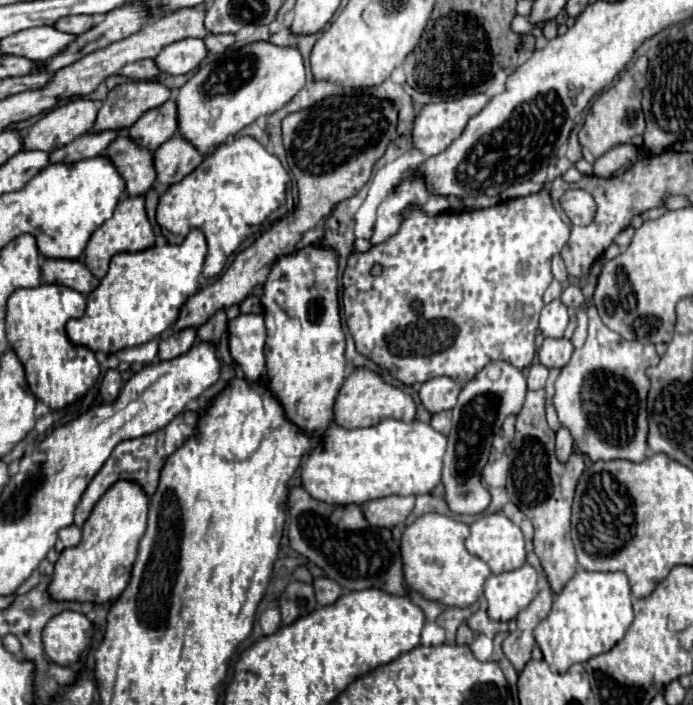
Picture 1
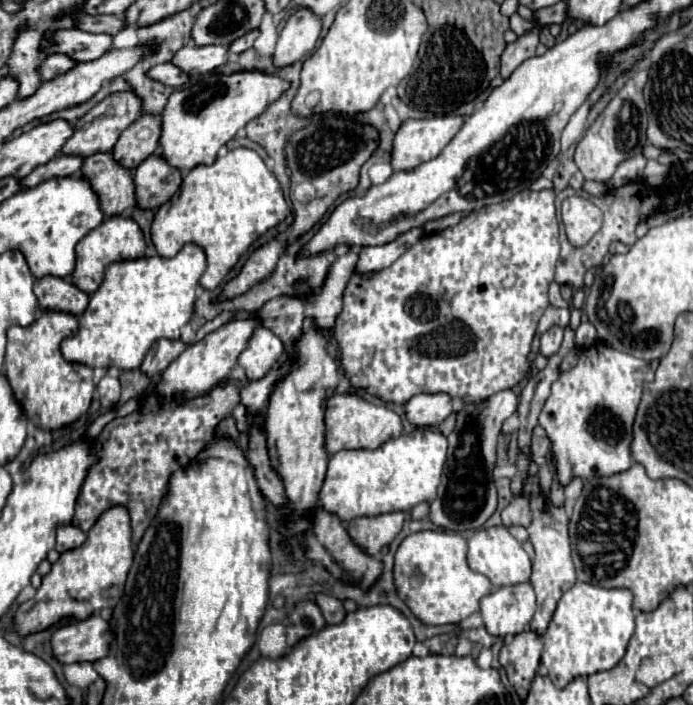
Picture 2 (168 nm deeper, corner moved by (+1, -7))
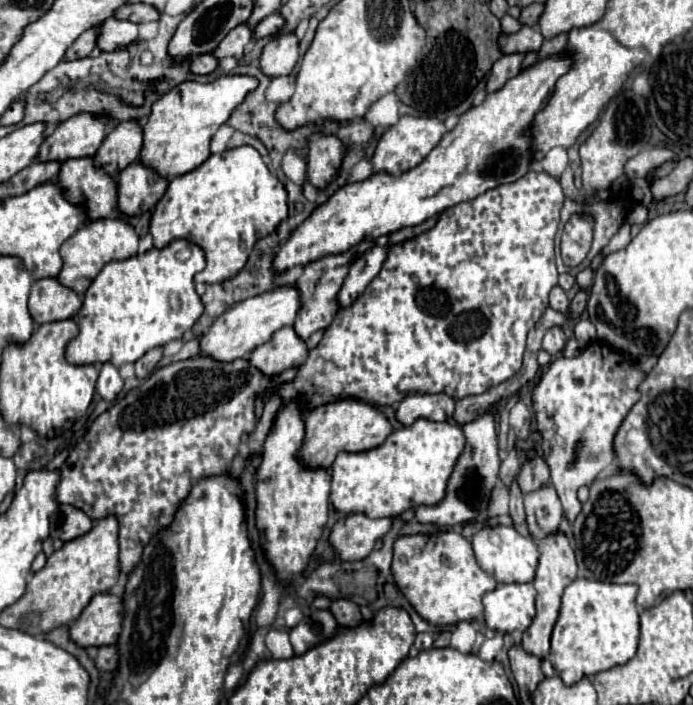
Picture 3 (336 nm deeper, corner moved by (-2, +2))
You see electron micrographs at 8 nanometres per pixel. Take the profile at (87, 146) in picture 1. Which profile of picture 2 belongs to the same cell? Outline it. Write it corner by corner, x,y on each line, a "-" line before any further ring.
57,155
55,159
51,159
45,165
35,167
35,171
27,177
21,179
21,189
31,189
47,179
53,177
69,177
69,175
77,175
79,169
83,165
81,157
69,157
69,155

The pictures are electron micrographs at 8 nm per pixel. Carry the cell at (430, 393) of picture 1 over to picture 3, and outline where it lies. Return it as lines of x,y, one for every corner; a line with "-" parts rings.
412,394
400,402
396,418
404,426
410,426
418,418
430,422
446,422
452,416
452,412
454,412
454,398
446,394

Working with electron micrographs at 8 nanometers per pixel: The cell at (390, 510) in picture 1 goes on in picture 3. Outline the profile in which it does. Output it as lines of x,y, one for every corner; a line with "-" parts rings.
348,514
338,520
330,534
330,544
340,550
342,560
366,558
376,540
386,536
392,528
392,518
368,518
366,514

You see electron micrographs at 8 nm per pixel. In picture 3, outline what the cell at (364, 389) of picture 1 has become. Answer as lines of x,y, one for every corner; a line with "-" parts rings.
342,398
336,402
316,406
306,414
304,422
306,422
306,440
300,450
300,458
302,462
306,462
306,466
330,468
338,452
370,450
380,446
392,434
392,424
388,422
386,414
382,414
374,404
368,404
358,398

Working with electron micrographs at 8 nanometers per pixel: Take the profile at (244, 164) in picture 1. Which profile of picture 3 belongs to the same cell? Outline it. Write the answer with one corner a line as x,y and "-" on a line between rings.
238,146
224,154
212,154
204,164
176,176
150,220
154,246
168,246
176,238
186,238
206,252
206,268
196,282
214,284
234,276
244,264
258,238
268,236
288,218
288,192
268,170
260,152
252,146

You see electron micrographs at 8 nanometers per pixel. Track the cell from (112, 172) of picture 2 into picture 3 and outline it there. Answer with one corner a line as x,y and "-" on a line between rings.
90,156
86,158
72,158
64,160
58,184
66,190
66,198
74,204
88,206
88,218
106,218
108,214
116,212
118,208
118,182
112,178
104,168
98,168

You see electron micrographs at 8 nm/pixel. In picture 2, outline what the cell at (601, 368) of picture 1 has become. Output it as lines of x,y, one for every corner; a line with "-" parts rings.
597,343
579,355
571,371
563,371
551,385
551,395
539,415
539,425
547,431
553,451
555,473
561,485
573,477
593,479
627,471
633,465
629,455
631,427
641,401
643,383
653,379
647,361

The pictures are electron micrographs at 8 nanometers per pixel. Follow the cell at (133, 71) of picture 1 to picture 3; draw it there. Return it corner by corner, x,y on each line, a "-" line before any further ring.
200,54
190,60
190,72
192,74
210,74
218,66
218,60
210,54

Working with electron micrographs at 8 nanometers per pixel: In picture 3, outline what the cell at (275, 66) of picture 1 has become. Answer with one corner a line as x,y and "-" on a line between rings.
220,76
214,82
182,82
152,106
152,114
144,126
144,146
140,160
144,166
158,170
166,178
186,174
200,166
210,156
210,140
222,124
228,122
232,112
246,100
246,96
258,88
254,76

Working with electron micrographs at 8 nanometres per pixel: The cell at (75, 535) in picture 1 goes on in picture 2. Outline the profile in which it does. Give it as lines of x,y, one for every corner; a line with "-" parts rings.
63,525
63,527
57,529
57,545
55,545
55,549
59,553
63,553
63,551
79,547
85,539
87,539
87,535
79,527
75,527
75,525

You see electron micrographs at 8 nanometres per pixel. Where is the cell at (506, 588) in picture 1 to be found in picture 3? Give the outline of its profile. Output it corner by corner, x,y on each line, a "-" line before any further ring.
530,582
526,584
498,584
492,592
484,594
484,618
486,626
498,632
524,632
534,618
536,590

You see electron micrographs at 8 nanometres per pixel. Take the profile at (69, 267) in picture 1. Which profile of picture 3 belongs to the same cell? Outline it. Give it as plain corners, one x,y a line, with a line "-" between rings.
40,278
32,284
28,308
36,326
74,318
82,308
82,298
68,286
60,284
58,278

